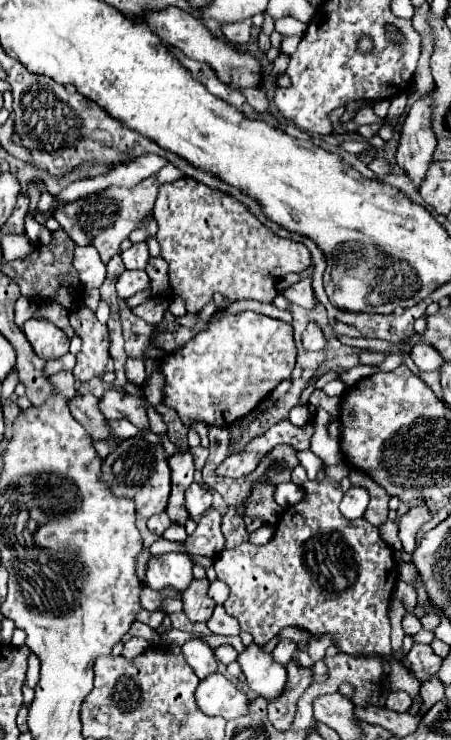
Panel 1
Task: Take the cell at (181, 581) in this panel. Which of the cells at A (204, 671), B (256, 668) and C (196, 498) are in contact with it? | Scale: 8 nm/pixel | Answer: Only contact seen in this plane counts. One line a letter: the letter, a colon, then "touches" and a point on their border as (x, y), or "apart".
A: apart
B: apart
C: apart

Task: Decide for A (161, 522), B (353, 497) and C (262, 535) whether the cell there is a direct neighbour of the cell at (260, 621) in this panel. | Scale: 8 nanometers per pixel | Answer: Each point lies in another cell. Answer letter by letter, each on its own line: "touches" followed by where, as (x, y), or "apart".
A: apart
B: touches (344, 516)
C: touches (263, 544)

